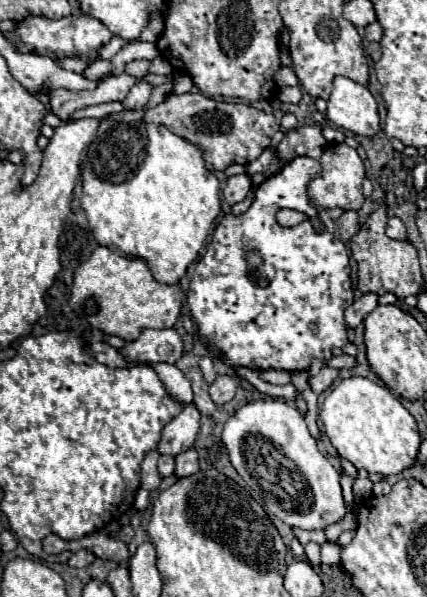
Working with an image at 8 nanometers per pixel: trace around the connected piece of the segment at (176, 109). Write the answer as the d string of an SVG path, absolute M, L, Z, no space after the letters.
M171 93L163 103L145 113L145 121L165 125L175 135L201 145L205 165L211 171L225 171L225 167L231 163L247 165L271 145L273 135L279 131L279 123L271 113L245 103L217 103L213 99L205 99L201 93Z

